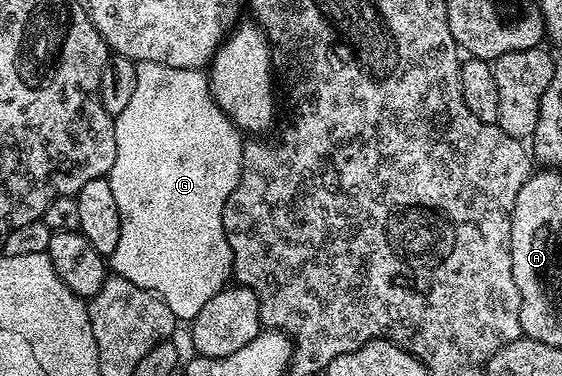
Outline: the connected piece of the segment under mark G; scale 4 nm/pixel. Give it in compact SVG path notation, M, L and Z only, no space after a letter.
M157 62L136 63L136 83L134 84L134 96L130 96L130 104L122 108L120 114L115 115L116 124L116 159L114 168L106 177L110 184L110 192L114 192L114 200L118 203L120 213L120 235L118 236L118 248L110 256L110 266L119 277L138 284L138 288L151 290L157 294L170 308L170 312L178 320L191 320L202 312L202 304L229 285L233 277L232 272L232 249L226 240L226 232L222 224L222 212L229 196L240 182L240 171L244 167L244 142L241 131L232 123L231 118L222 109L208 90L208 79L203 69L183 70Z

